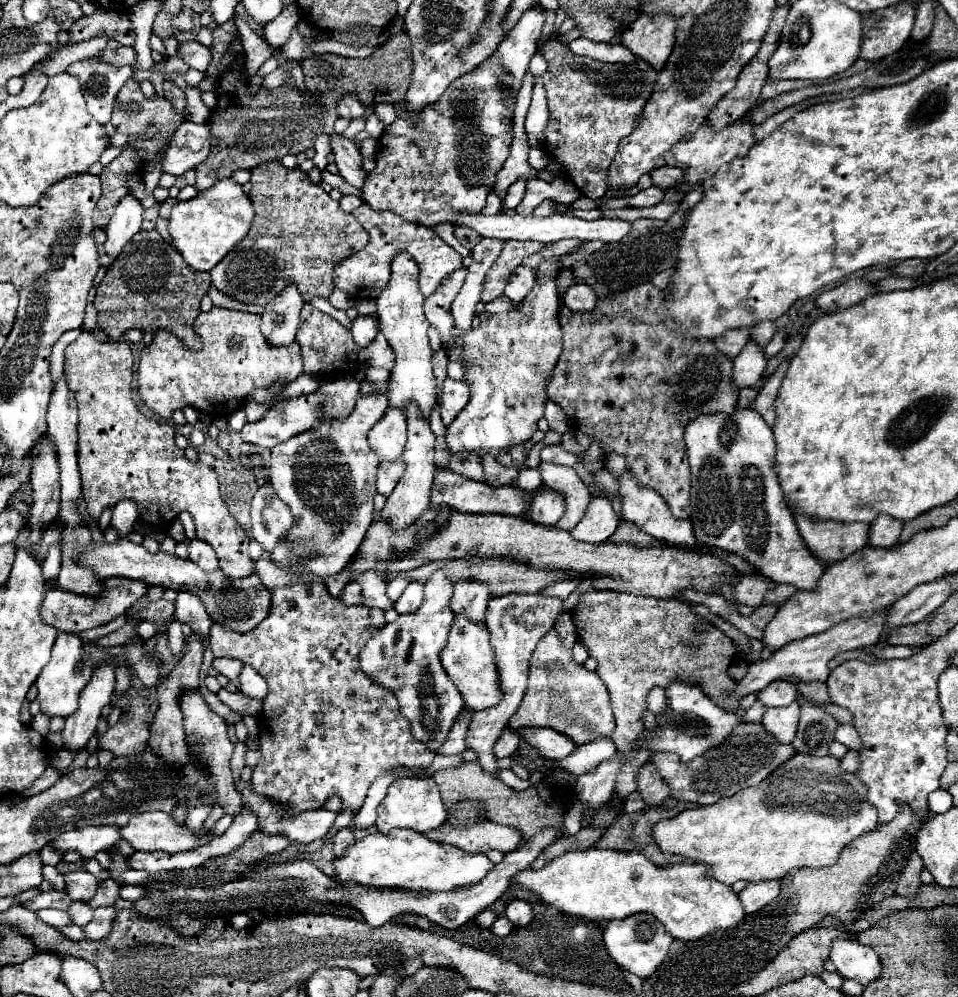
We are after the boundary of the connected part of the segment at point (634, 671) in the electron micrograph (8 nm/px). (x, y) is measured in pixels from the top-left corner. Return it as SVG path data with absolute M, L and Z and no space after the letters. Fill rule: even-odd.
M591 590L579 598L571 614L579 642L585 644L589 656L597 662L597 674L609 690L617 722L611 738L615 750L625 758L621 774L615 780L615 794L625 800L637 790L635 776L639 768L651 760L651 752L637 746L637 740L645 732L643 714L651 686L667 688L673 680L701 686L705 696L711 696L721 710L735 712L739 710L741 698L727 696L735 688L735 680L727 674L729 662L735 658L735 644L717 628L697 636L695 624L705 620L691 614L689 604L681 600L653 600L621 592Z

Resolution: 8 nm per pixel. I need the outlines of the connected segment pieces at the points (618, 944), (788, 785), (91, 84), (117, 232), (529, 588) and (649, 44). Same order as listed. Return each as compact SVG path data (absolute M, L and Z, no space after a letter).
M641 912L641 914L627 916L625 920L611 920L603 932L603 942L605 942L611 958L619 966L623 966L627 972L637 974L639 978L647 978L667 958L673 938L669 936L669 932L665 932L665 926L653 914Z
M797 754L777 768L759 786L745 788L733 798L719 800L711 806L699 806L685 810L671 820L661 820L653 828L653 838L657 840L661 852L679 854L691 862L701 862L709 866L709 872L719 882L731 886L737 880L761 882L779 880L793 868L825 868L837 862L841 850L863 832L877 826L877 810L865 800L865 786L855 774L841 770L841 760L833 756L803 756Z
M95 58L75 62L65 68L65 72L81 82L87 100L87 110L99 124L107 124L111 120L117 92L121 90L125 80L133 76L131 66L117 68Z
M133 194L123 196L109 224L105 226L105 232L107 232L105 250L111 258L115 258L123 250L123 246L131 240L131 236L141 230L141 220L143 220L141 202Z
M471 558L471 560L437 560L437 562L429 562L417 570L411 572L401 572L401 574L389 574L389 580L393 580L395 576L403 576L409 582L421 582L425 584L425 580L429 580L429 576L433 574L433 570L437 568L445 568L445 574L449 576L449 580L481 580L483 584L489 586L489 596L503 596L503 594L511 594L511 592L539 592L541 588L547 588L555 582L567 582L567 580L577 580L571 578L565 572L551 572L551 570L535 570L511 560L499 560L499 558Z
M639 14L621 34L621 44L635 56L661 70L675 44L675 20L671 16Z

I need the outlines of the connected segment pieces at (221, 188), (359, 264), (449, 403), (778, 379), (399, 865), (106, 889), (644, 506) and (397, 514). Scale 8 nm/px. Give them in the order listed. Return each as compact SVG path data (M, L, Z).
M225 178L209 190L197 194L189 202L177 202L169 218L169 234L173 246L181 252L185 262L197 272L209 272L251 228L253 206L243 188L233 180Z
M367 204L359 206L353 216L359 220L359 224L367 230L369 234L369 244L365 246L365 250L357 252L355 256L349 256L347 260L343 260L341 264L335 266L335 286L339 290L343 290L345 294L353 296L355 300L363 300L363 298L375 298L381 294L381 290L385 288L385 284L389 282L391 276L391 260L395 258L397 252L407 252L415 258L415 262L419 264L419 290L423 292L423 296L429 296L435 292L435 288L441 284L441 280L451 274L453 270L457 270L463 262L461 254L455 252L449 244L445 244L435 230L413 224L403 220L401 216L393 214L393 212L377 212L371 210Z
M445 378L439 398L441 398L443 424L449 426L453 416L457 416L457 412L461 412L461 408L465 408L465 404L469 402L469 384L463 380Z
M787 360L781 362L779 368L775 370L775 374L765 382L765 386L761 388L761 392L757 394L757 398L751 402L751 408L753 408L755 412L759 412L761 418L763 418L769 426L773 426L773 422L775 422L773 402L775 402L775 398L777 398L777 390L779 390L779 386L781 386L781 382L783 382L783 378L785 378L787 366L789 366Z
M393 830L389 836L375 832L351 844L343 856L333 860L335 876L341 882L353 882L375 888L403 890L453 890L457 886L477 884L493 868L485 854L467 854L451 844L437 844L413 830Z
M109 878L109 880L103 880L103 882L99 884L95 896L89 898L89 900L85 900L85 904L91 906L91 908L97 908L97 906L111 906L111 904L117 902L117 898L119 898L119 894L117 894L117 884Z
M623 472L623 476L619 476L619 490L621 490L621 506L623 506L623 518L637 524L643 532L647 532L649 536L669 544L669 546L681 546L681 548L697 548L697 540L691 528L689 520L677 520L671 512L669 506L665 504L665 500L651 488L641 488L631 472Z
M409 404L409 412L407 414L407 424L409 424L409 440L405 446L405 474L401 476L397 488L393 490L393 494L387 498L385 508L381 510L381 518L389 520L391 526L395 530L405 530L409 524L413 524L425 510L429 510L431 502L429 502L429 492L431 492L431 484L433 484L433 472L435 472L435 434L429 428L427 420L421 420L421 412L417 412L417 408L413 408L413 404Z

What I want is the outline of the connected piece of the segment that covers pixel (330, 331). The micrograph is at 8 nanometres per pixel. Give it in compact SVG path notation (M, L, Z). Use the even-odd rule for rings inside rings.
M305 304L301 310L301 324L299 324L295 342L301 346L305 372L323 374L323 378L337 378L341 374L353 376L361 366L393 368L393 350L389 348L389 342L385 340L385 336L377 334L377 338L373 340L373 344L369 348L359 348L353 342L351 332L343 324L339 324L335 318L319 312L311 304Z

